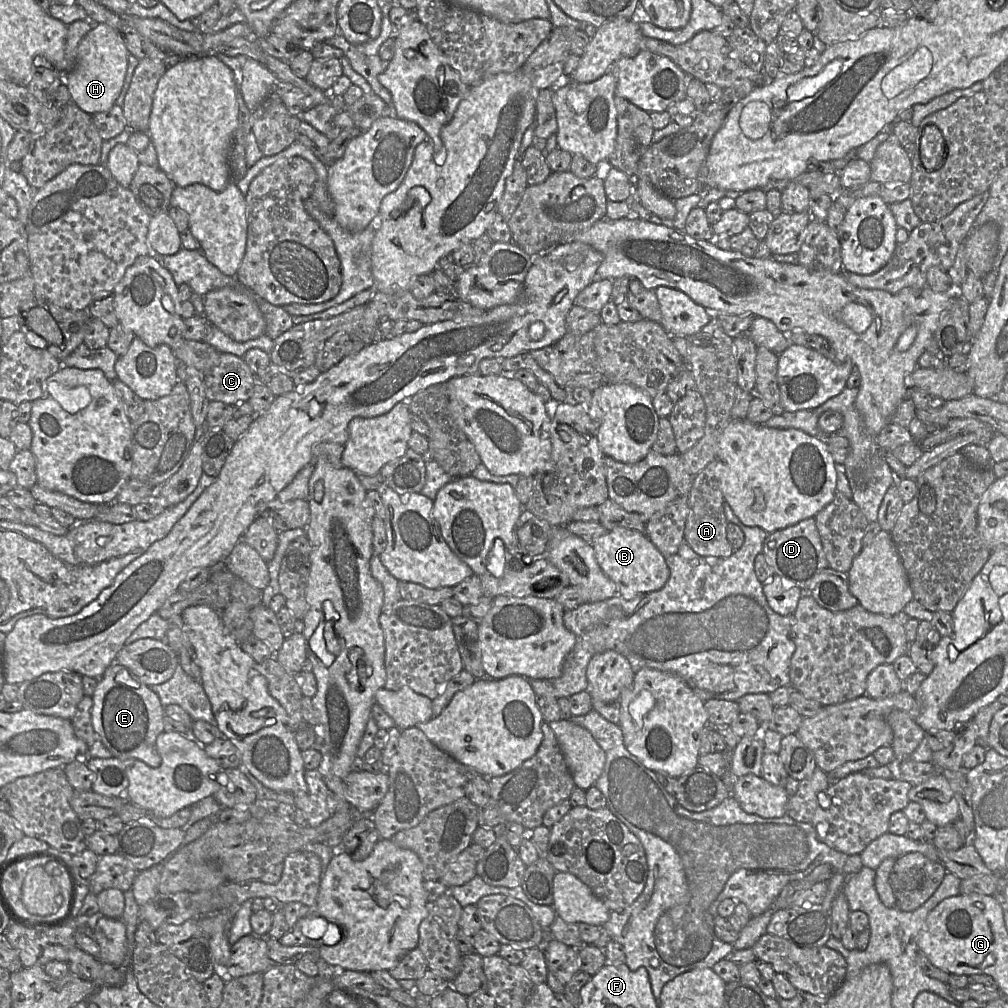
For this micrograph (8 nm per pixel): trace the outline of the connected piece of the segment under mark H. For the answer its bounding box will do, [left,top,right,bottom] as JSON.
[64,23,129,115]

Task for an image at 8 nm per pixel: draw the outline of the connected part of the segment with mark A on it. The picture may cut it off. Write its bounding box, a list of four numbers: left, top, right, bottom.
[684,460,734,557]

